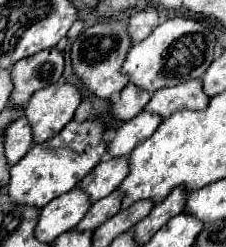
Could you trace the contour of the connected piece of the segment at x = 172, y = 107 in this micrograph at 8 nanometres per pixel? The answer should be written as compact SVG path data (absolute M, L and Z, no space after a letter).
M195 79L191 83L183 83L179 87L163 87L153 93L151 101L145 105L143 111L155 113L161 119L167 119L169 115L191 109L191 111L203 111L207 107L209 99L203 95L201 83Z

